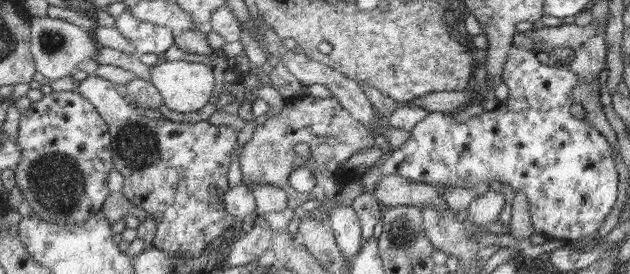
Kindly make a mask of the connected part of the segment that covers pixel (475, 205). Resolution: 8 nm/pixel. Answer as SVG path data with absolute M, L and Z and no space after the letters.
M489 189L477 196L468 206L469 221L482 230L484 225L496 223L499 220L501 211L505 205L503 193Z

